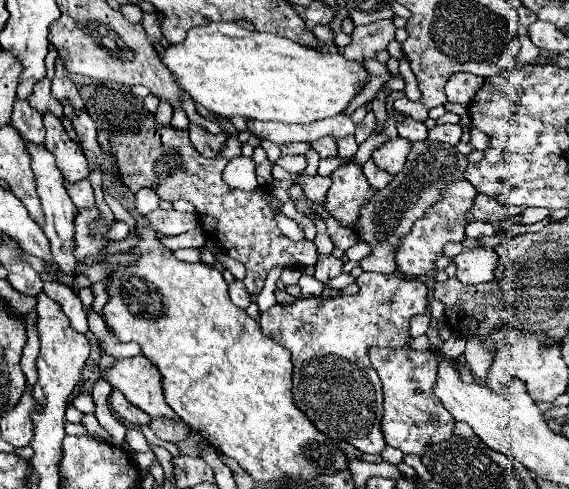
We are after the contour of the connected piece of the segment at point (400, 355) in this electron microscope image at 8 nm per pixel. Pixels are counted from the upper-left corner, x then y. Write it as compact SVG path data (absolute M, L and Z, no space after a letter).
M371 348L369 360L377 370L383 396L385 414L381 420L381 430L385 442L403 454L423 456L433 444L449 440L455 430L455 418L449 410L431 394L431 376L435 376L435 356L425 350L405 350L405 348Z

